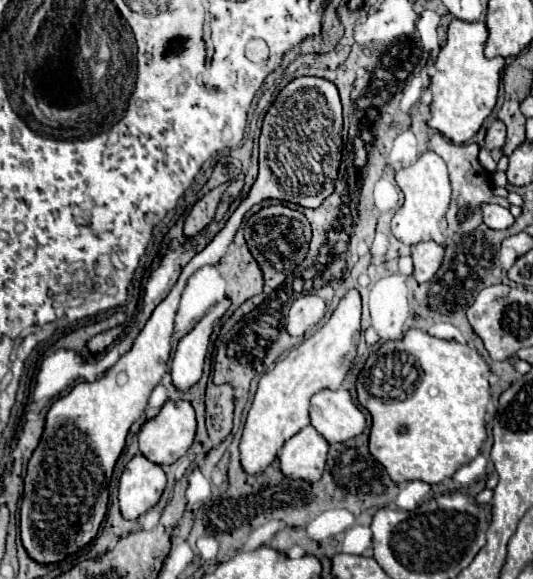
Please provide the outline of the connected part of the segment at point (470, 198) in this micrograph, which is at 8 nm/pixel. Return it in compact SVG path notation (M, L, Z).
M434 133L432 139L430 139L430 149L434 153L438 153L444 159L444 163L448 165L450 183L452 183L452 199L450 199L450 209L446 213L446 219L448 219L448 229L452 233L470 233L470 231L474 231L482 223L480 203L492 201L492 203L500 203L504 207L510 207L508 199L492 195L492 187L488 183L488 173L478 163L478 145L476 143L454 145L446 137L442 137L440 133Z

